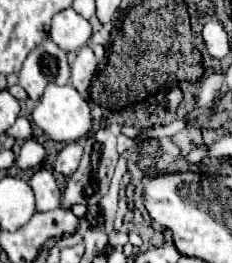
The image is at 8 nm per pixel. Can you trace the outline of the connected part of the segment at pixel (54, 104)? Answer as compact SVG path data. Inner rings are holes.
M49 84L31 118L33 124L57 142L81 140L93 126L89 104L71 84Z

